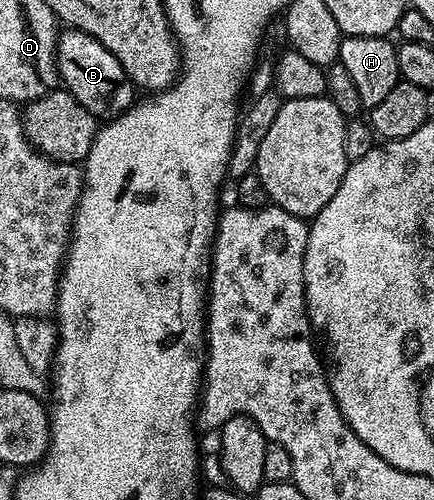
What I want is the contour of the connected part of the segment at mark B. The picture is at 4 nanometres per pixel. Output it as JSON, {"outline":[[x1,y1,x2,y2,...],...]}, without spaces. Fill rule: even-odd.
{"outline":[[72,28,60,31,57,39,57,71,64,89,75,96,75,100,79,100,79,104,83,104,83,108,87,108,87,112,91,112,98,120,118,118,135,104,135,87,127,72,123,72,123,64,119,64,119,60,115,60,115,56,111,56,111,52,107,52,107,48,103,48,103,44,99,44,99,40,95,40,87,32]]}

